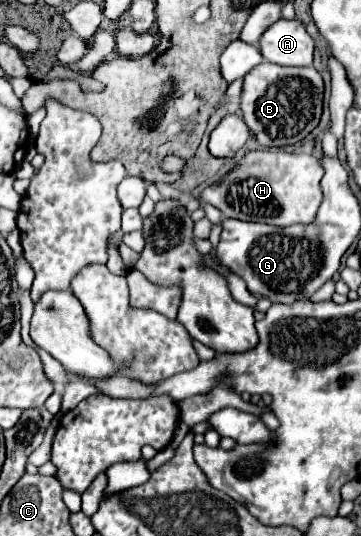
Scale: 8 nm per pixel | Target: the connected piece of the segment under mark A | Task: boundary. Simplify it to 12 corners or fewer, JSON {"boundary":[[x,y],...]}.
{"boundary":[[278,19],[260,37],[276,65],[306,67],[314,41],[298,19]]}

